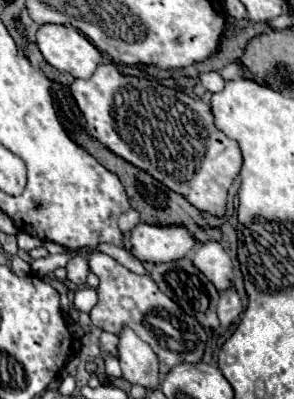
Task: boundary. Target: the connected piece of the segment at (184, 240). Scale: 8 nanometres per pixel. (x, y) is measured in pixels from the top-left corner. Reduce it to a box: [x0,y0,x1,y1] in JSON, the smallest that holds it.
[128,223,196,263]

